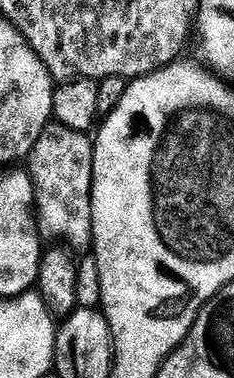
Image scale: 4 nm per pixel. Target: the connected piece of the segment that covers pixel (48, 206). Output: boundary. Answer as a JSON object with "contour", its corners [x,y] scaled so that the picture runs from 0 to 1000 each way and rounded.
{"contour":[[[299,347],[248,349],[184,360],[124,418],[175,616],[188,630],[239,627],[252,635],[239,640],[282,643],[308,661],[385,661],[397,648],[397,384]]]}

